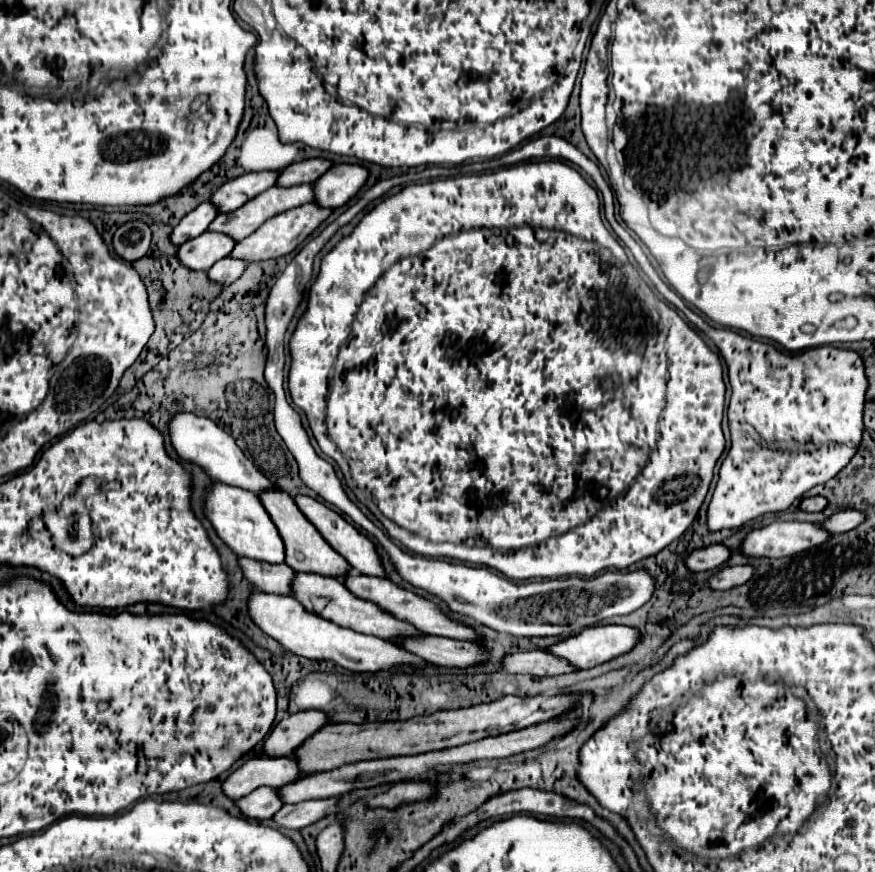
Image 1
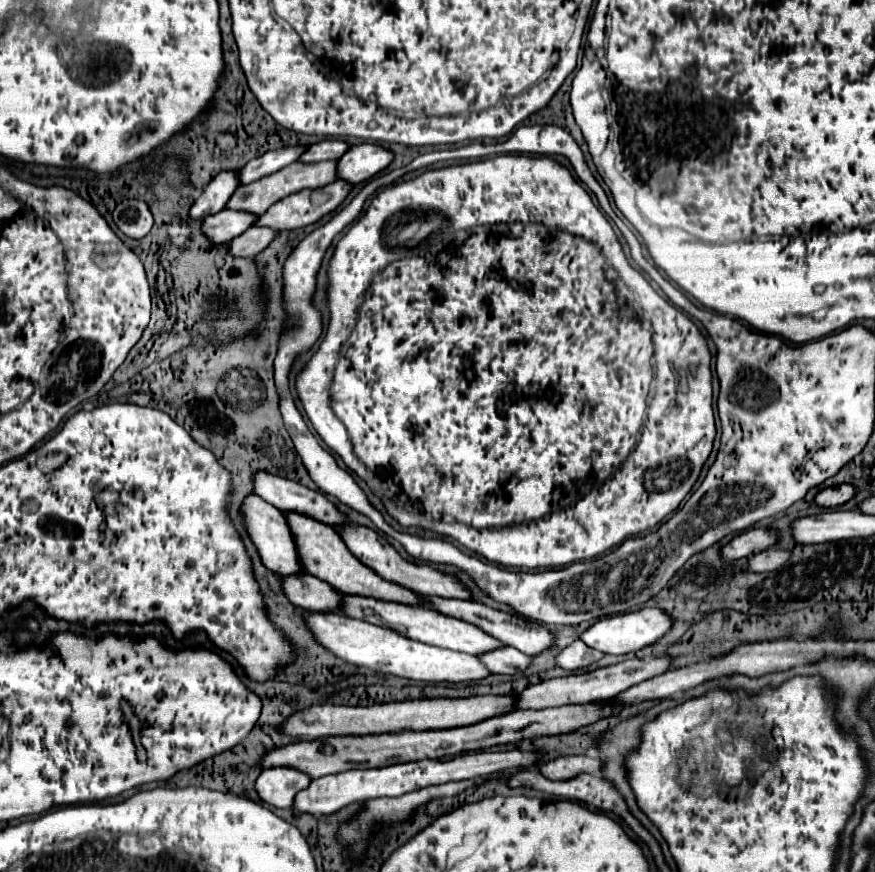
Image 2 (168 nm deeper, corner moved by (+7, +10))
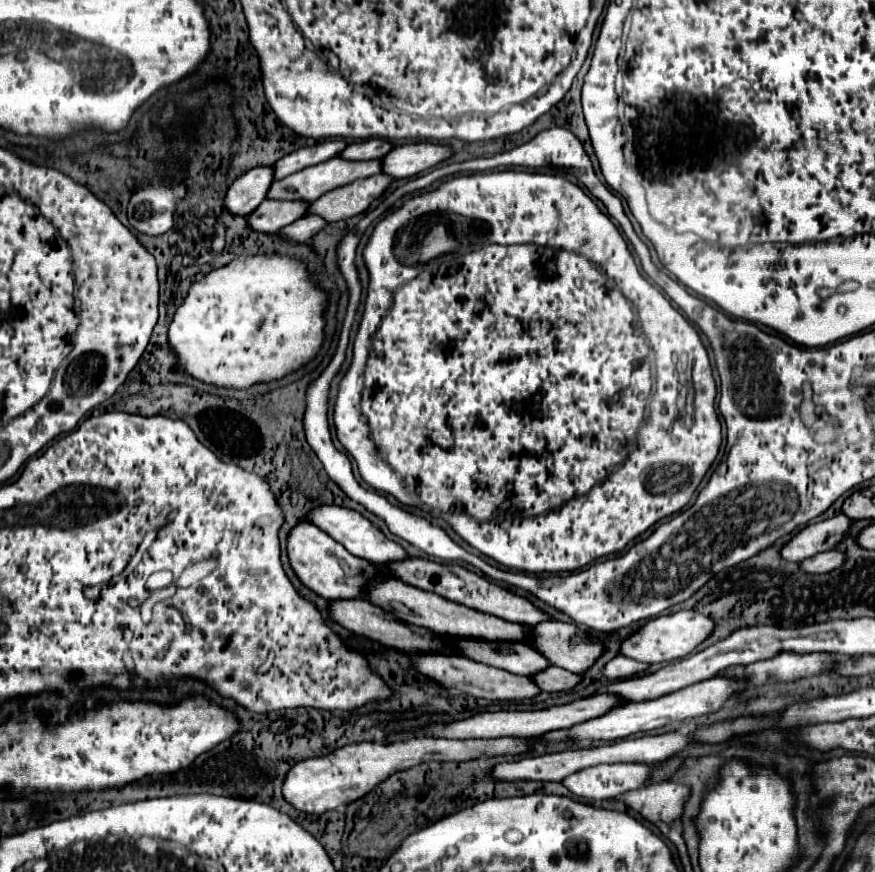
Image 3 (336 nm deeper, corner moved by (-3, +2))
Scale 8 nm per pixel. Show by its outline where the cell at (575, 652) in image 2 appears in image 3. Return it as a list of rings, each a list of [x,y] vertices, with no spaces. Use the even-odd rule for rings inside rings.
[[[615,656],[613,660],[609,660],[609,662],[603,666],[603,676],[621,680],[621,678],[635,676],[635,674],[647,670],[647,668],[649,668],[647,664],[639,664],[637,660],[631,660],[631,658],[625,658],[625,656]]]

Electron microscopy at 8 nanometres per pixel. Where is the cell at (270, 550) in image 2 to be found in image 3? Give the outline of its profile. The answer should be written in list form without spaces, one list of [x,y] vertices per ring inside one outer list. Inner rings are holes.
[[[309,522],[295,524],[287,534],[287,556],[295,576],[301,580],[303,586],[313,590],[315,594],[323,596],[325,600],[339,600],[339,598],[363,598],[363,586],[367,576],[373,576],[375,570],[385,570],[385,564],[371,564],[369,560],[357,558],[349,554],[339,542],[335,542],[329,534],[315,528]]]

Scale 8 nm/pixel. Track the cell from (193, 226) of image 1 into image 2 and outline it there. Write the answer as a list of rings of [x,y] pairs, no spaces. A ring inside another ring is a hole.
[[[237,170],[217,174],[209,182],[209,186],[201,192],[201,196],[195,200],[189,216],[205,218],[205,216],[221,212],[225,208],[225,204],[229,202],[229,198],[233,196],[233,192],[239,188],[239,184],[241,182],[237,182]]]

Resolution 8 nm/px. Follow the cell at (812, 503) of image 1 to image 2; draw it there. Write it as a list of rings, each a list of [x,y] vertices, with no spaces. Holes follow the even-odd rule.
[[[841,484],[841,486],[835,486],[835,488],[821,490],[817,494],[815,502],[821,508],[837,508],[837,506],[849,502],[855,496],[855,492],[857,492],[857,488],[853,484]]]

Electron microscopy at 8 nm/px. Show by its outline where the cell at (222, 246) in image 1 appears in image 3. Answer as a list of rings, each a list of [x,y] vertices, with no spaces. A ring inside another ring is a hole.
[[[265,200],[247,216],[247,228],[261,234],[275,234],[279,228],[295,222],[305,214],[309,204]]]

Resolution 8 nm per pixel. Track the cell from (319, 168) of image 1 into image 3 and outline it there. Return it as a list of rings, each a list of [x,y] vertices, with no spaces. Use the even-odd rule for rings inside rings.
[[[363,140],[363,142],[351,142],[339,156],[343,160],[377,160],[385,156],[393,146],[387,140]]]

